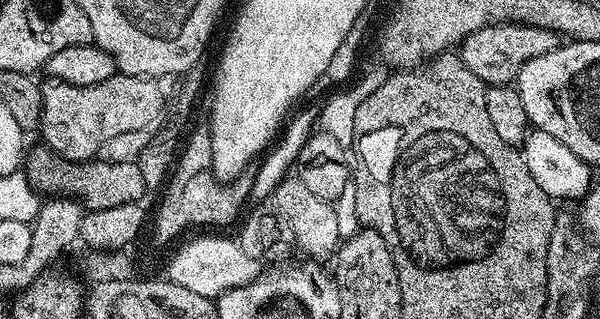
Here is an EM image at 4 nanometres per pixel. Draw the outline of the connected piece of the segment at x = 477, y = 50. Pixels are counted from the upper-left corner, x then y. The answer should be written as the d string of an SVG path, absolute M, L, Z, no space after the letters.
M492 23L488 27L475 29L460 43L459 54L463 65L475 73L487 85L509 85L514 82L521 66L531 57L551 53L559 45L558 32L545 27L534 27L532 23Z

